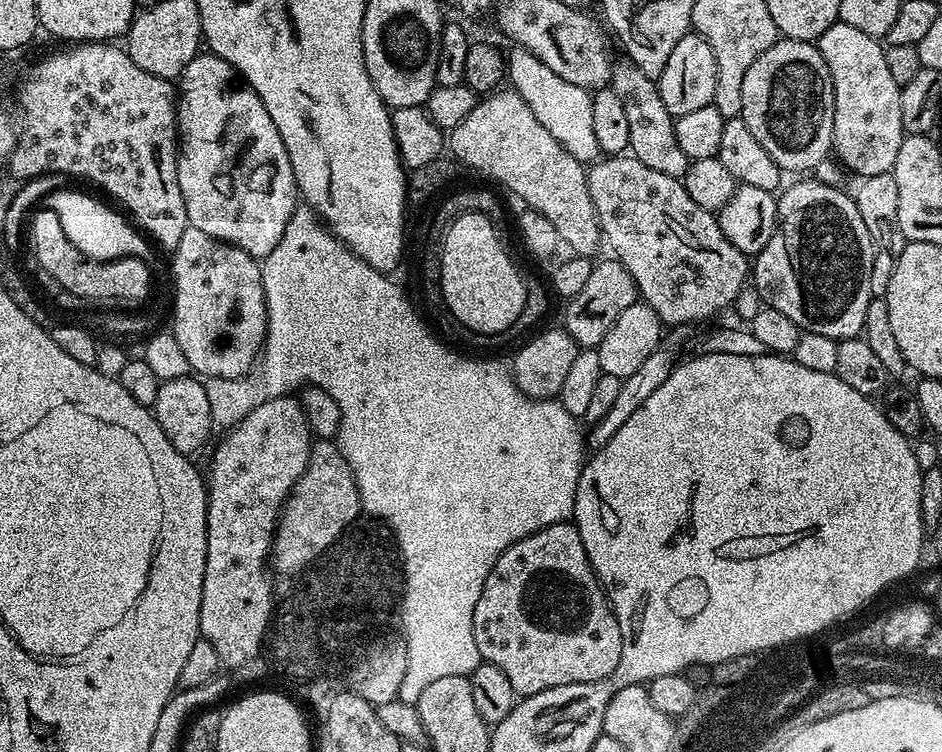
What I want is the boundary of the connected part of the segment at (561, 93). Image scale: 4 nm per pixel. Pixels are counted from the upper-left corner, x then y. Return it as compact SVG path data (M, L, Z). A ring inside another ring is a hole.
M519 46L513 47L510 52L510 72L520 79L518 91L520 97L534 110L534 118L558 138L558 142L574 158L581 162L592 162L601 155L598 138L594 138L594 121L592 97L589 89L574 86L574 82L566 82L566 78L558 78L550 66L546 66L537 56Z

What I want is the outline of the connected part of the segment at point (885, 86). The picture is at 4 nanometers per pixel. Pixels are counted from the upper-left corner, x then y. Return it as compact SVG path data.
M837 22L815 41L815 46L828 63L834 86L832 152L835 159L849 173L857 172L857 177L860 178L891 172L894 158L898 158L898 149L901 148L906 133L902 126L901 85L894 82L890 69L886 67L885 45L875 36L862 34L862 30L858 30L855 26Z

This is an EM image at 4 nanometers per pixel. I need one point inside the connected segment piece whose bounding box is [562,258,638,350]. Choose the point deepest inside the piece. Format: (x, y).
(609, 291)

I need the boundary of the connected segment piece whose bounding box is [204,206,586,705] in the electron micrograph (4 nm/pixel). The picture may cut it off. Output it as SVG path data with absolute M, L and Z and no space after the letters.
M307 206L297 207L296 213L290 218L290 222L286 226L286 234L282 234L282 242L278 242L278 246L274 246L274 250L270 250L270 254L263 257L262 282L264 283L264 293L266 294L266 306L268 307L268 335L264 338L264 346L262 355L258 361L258 372L260 368L260 377L254 378L255 375L239 376L233 380L218 380L208 378L204 380L204 389L206 390L206 398L210 401L210 418L212 419L212 427L216 430L227 430L232 428L238 422L242 422L242 418L246 418L246 414L250 414L250 410L254 410L262 402L273 400L275 396L286 396L295 393L301 386L315 386L321 388L326 394L330 394L330 398L334 398L334 402L338 402L338 410L342 410L342 422L340 423L340 433L334 437L335 443L338 445L341 454L346 458L346 462L350 466L350 470L356 479L358 492L360 494L360 506L365 513L368 512L369 517L375 518L377 521L383 522L392 529L392 535L396 542L396 547L400 553L402 561L402 575L404 578L404 591L402 593L402 623L404 626L404 641L406 642L406 650L408 651L408 669L406 674L402 674L402 686L400 687L399 699L407 704L418 703L422 698L422 690L426 690L426 686L431 686L438 678L454 678L455 676L471 677L472 671L482 663L480 651L474 642L474 606L478 602L478 598L482 594L482 586L486 582L486 578L490 574L490 570L494 566L494 562L498 562L498 558L510 546L514 546L514 542L518 542L522 538L526 538L530 534L534 534L538 530L542 530L546 526L554 526L555 524L563 524L572 520L572 511L574 510L574 498L576 497L576 487L578 486L578 478L580 472L586 463L586 436L578 425L577 417L571 416L570 413L560 404L559 399L551 400L533 400L528 393L522 391L519 384L512 379L511 371L500 369L500 364L496 360L471 360L468 356L459 356L456 352L448 352L448 348L424 325L422 317L416 313L414 305L408 301L408 296L395 284L391 279L391 275L382 273L377 268L372 268L364 260L358 259L354 253L346 247L341 240L336 239L331 231L326 227L323 220Z

